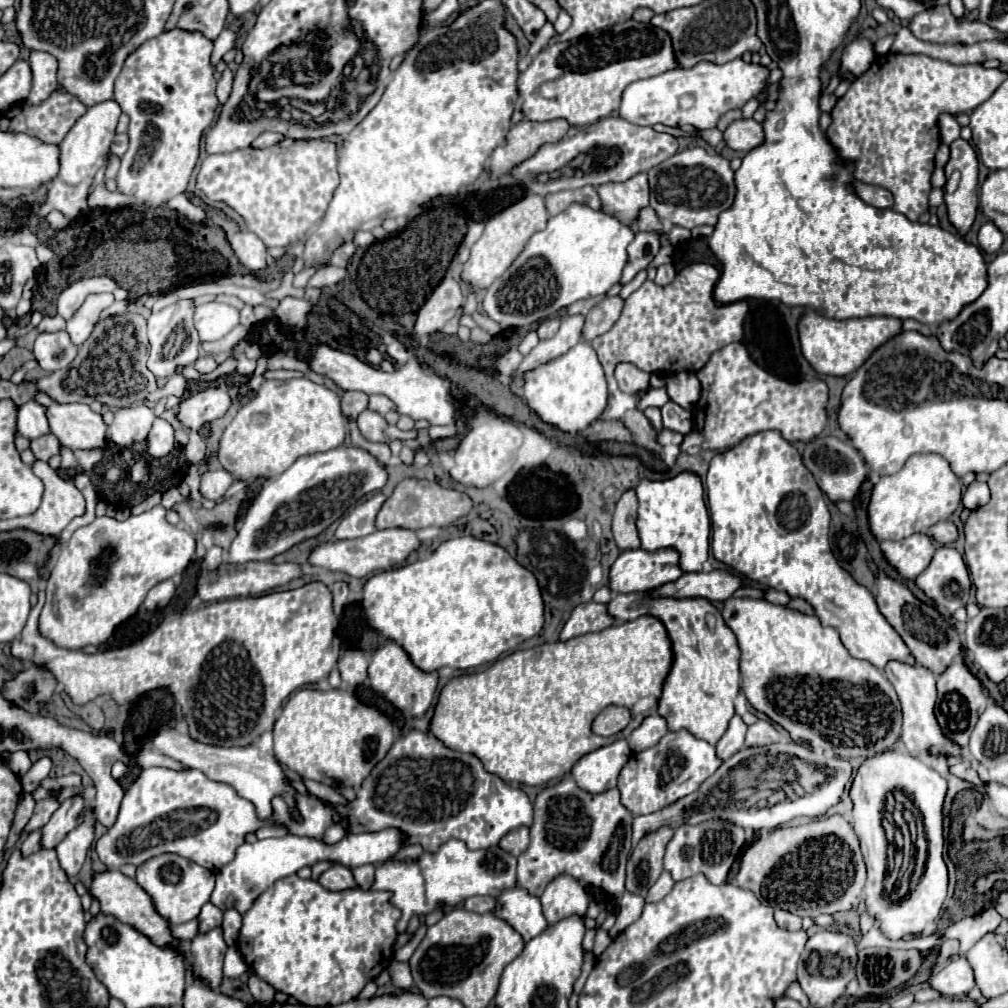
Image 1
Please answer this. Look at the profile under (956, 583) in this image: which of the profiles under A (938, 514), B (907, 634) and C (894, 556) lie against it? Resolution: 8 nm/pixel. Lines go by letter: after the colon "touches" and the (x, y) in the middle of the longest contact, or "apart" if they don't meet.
A: apart
B: touches (940, 608)
C: touches (928, 564)

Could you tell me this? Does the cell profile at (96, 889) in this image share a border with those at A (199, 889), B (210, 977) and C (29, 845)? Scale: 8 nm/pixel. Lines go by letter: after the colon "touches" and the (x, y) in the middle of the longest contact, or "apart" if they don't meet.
A: touches (152, 901)
B: touches (192, 966)
C: apart

